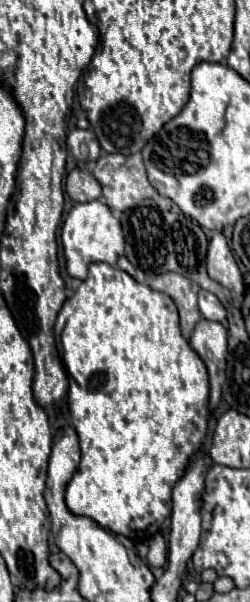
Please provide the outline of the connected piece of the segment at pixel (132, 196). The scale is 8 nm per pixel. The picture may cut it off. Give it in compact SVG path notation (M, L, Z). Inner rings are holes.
M101 153L99 159L95 161L95 169L93 169L95 179L103 185L103 197L105 203L115 209L115 211L125 211L129 207L133 207L137 201L143 199L153 199L161 209L171 209L171 201L163 195L157 193L155 187L151 187L151 183L147 181L147 173L145 173L145 165L143 165L143 157L141 153L133 153L133 155L121 155L121 153Z

